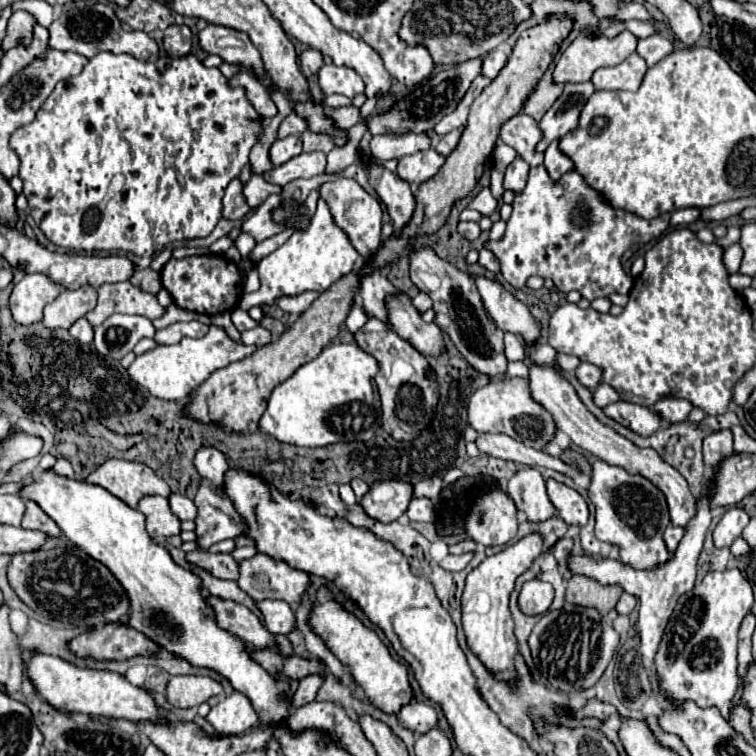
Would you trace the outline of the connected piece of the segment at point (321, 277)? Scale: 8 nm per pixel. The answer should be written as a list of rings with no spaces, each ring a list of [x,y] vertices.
[[[320,198],[318,210],[312,216],[308,228],[296,230],[280,248],[276,248],[258,264],[256,270],[260,274],[260,290],[254,294],[242,294],[238,308],[248,310],[252,306],[274,304],[278,296],[294,296],[306,290],[324,292],[338,278],[352,272],[358,256],[358,250],[354,250],[350,238],[346,238],[346,232],[334,222],[330,208]]]

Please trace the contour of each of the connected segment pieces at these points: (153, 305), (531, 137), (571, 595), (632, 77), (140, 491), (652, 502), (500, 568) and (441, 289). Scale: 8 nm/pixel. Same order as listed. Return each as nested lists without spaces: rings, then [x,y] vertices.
[[[116,282],[116,284],[102,284],[98,288],[98,304],[94,310],[86,314],[86,320],[92,326],[100,326],[108,316],[122,312],[122,314],[140,314],[150,320],[160,318],[164,308],[158,304],[156,296],[144,292],[130,282]]]
[[[520,112],[510,118],[500,130],[500,140],[512,146],[530,166],[542,164],[542,154],[536,152],[536,144],[542,140],[542,130],[538,128],[538,122],[528,114]]]
[[[572,576],[566,588],[566,600],[570,604],[596,608],[600,614],[610,612],[616,606],[620,594],[622,590],[618,586],[602,586],[586,576]]]
[[[636,52],[630,54],[622,64],[612,68],[598,68],[592,76],[596,90],[630,90],[636,92],[646,74],[646,62]]]
[[[110,458],[100,468],[96,468],[86,482],[106,488],[110,494],[136,508],[138,500],[146,494],[168,496],[168,484],[154,474],[154,470],[142,462]]]
[[[602,460],[592,464],[592,484],[588,498],[596,506],[596,536],[620,548],[620,560],[638,570],[654,568],[670,560],[670,550],[662,542],[662,534],[670,524],[670,514],[664,494],[644,476],[628,474],[620,466],[610,466]]]
[[[538,534],[524,536],[522,540],[510,544],[506,550],[486,558],[478,568],[474,568],[466,578],[466,588],[462,594],[462,624],[468,638],[470,650],[496,672],[502,680],[512,680],[516,676],[514,656],[518,652],[518,640],[512,632],[512,614],[508,610],[508,598],[514,590],[516,578],[530,568],[536,556],[542,554],[542,538]]]
[[[430,248],[418,250],[410,256],[410,276],[412,282],[426,292],[434,302],[436,318],[434,322],[452,338],[462,356],[482,374],[490,378],[506,374],[506,356],[504,356],[504,332],[490,320],[482,306],[482,296],[478,294],[476,282],[466,272],[460,272],[450,262],[438,258]]]

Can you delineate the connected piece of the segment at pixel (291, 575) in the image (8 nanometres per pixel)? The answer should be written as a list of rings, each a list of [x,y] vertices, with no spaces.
[[[256,554],[250,560],[242,560],[238,566],[238,586],[254,600],[274,598],[296,604],[310,584],[306,572],[290,568],[286,562],[266,554]]]

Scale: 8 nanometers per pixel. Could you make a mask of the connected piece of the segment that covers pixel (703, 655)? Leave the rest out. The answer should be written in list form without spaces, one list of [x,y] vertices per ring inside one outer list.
[[[724,570],[724,572],[708,572],[704,580],[694,586],[690,592],[678,598],[678,604],[668,620],[664,630],[658,654],[654,658],[658,686],[662,686],[662,694],[670,698],[670,702],[696,702],[700,708],[718,708],[726,720],[730,720],[730,712],[734,708],[734,696],[740,686],[740,676],[736,672],[738,662],[738,628],[742,618],[752,608],[752,588],[748,580],[740,574],[740,570]]]

